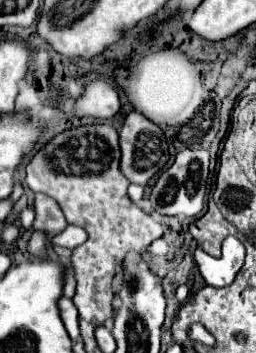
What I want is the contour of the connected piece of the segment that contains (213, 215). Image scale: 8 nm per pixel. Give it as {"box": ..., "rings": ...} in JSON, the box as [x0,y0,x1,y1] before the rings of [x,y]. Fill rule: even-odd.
{"box":[189,201,239,257],"rings":[[[213,201],[209,203],[207,213],[201,219],[197,219],[195,223],[191,223],[189,233],[193,235],[195,243],[213,257],[220,257],[223,237],[227,237],[227,235],[239,237],[239,229],[221,215],[221,211],[217,209],[217,205]]]}

